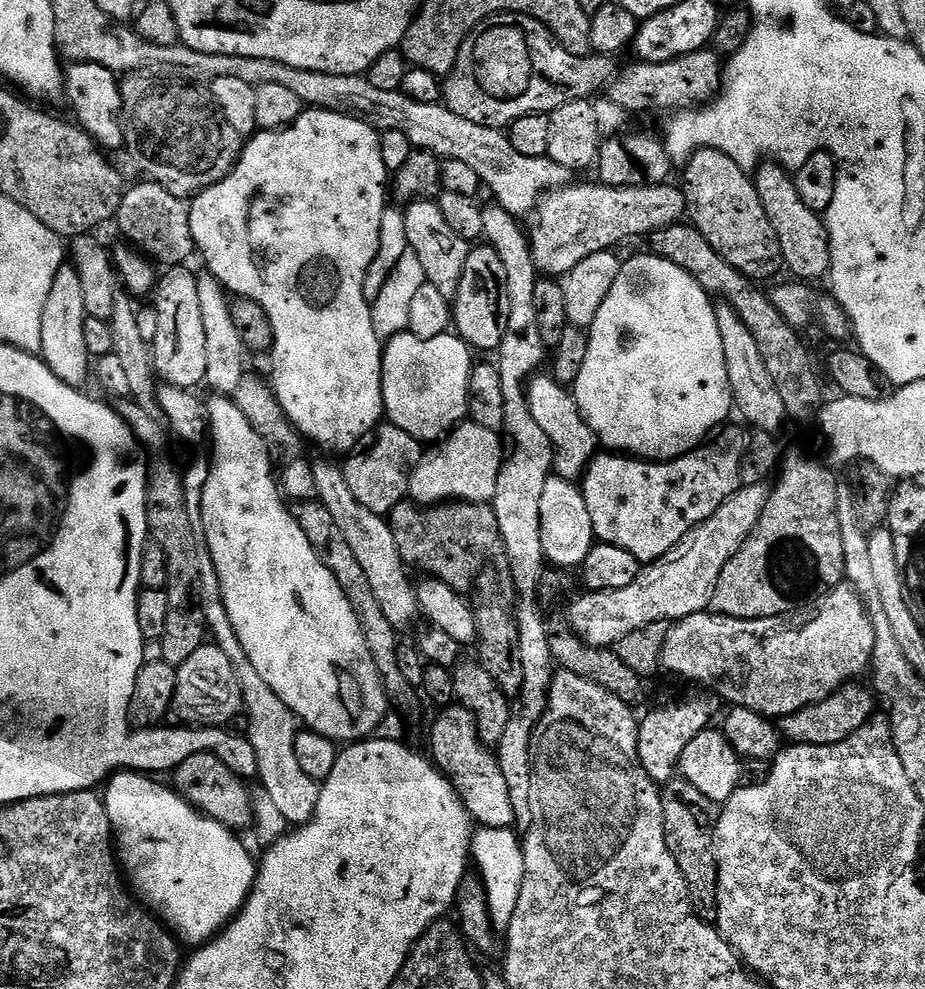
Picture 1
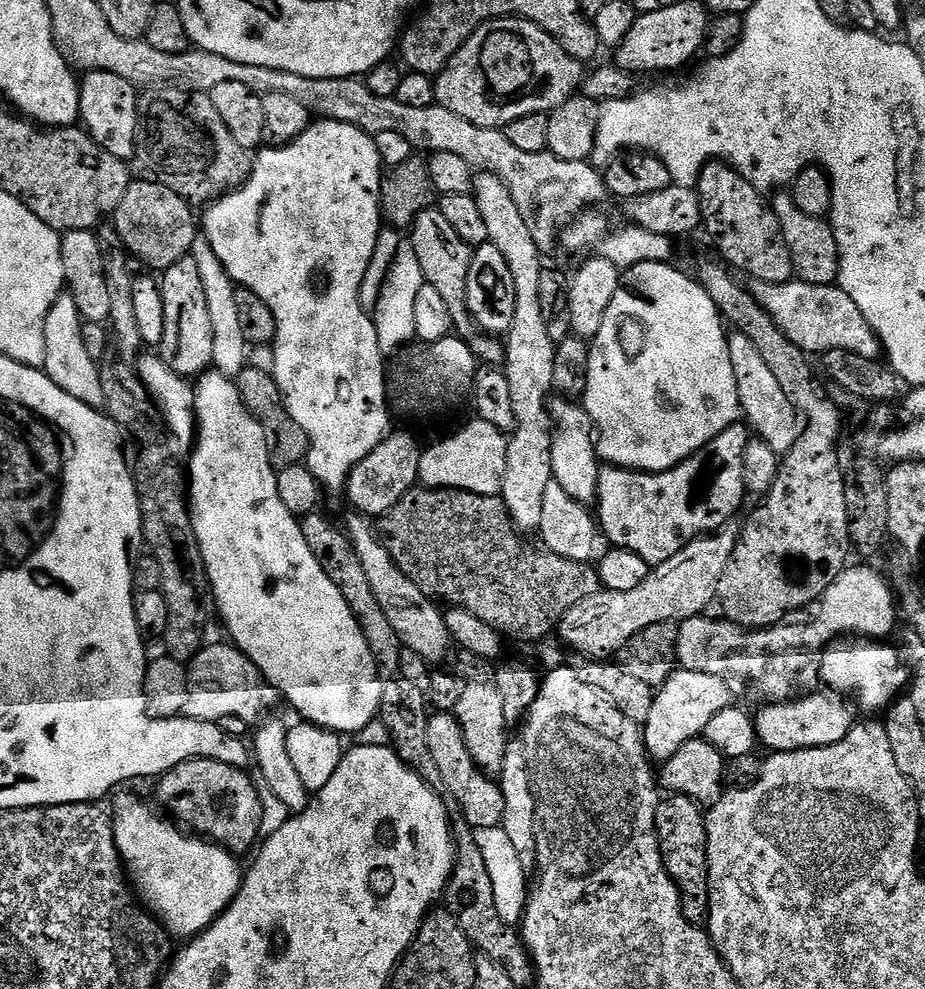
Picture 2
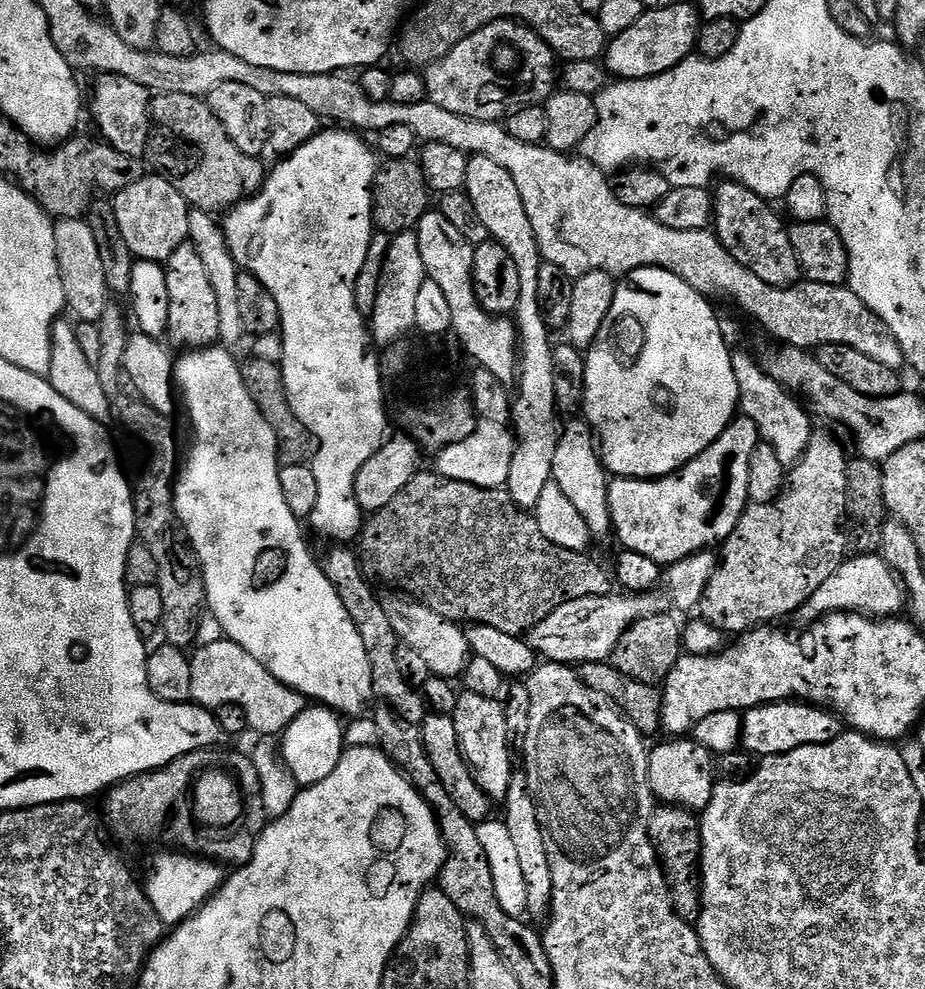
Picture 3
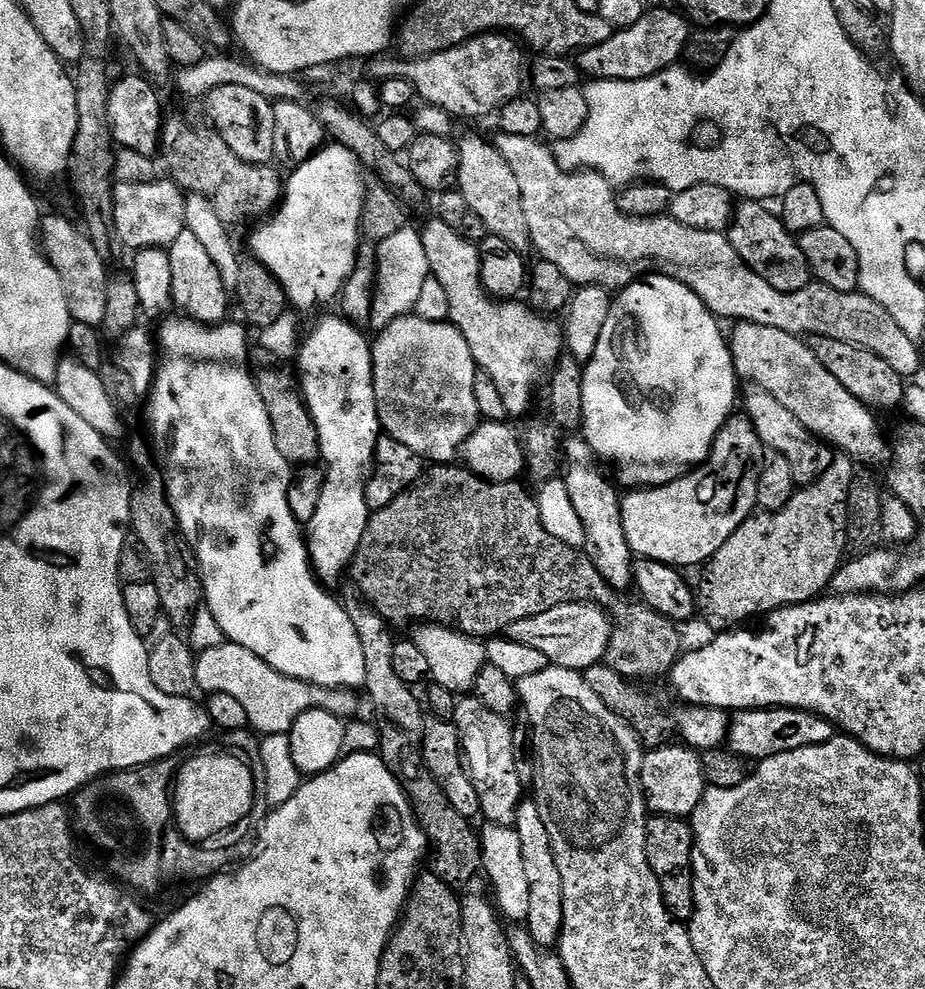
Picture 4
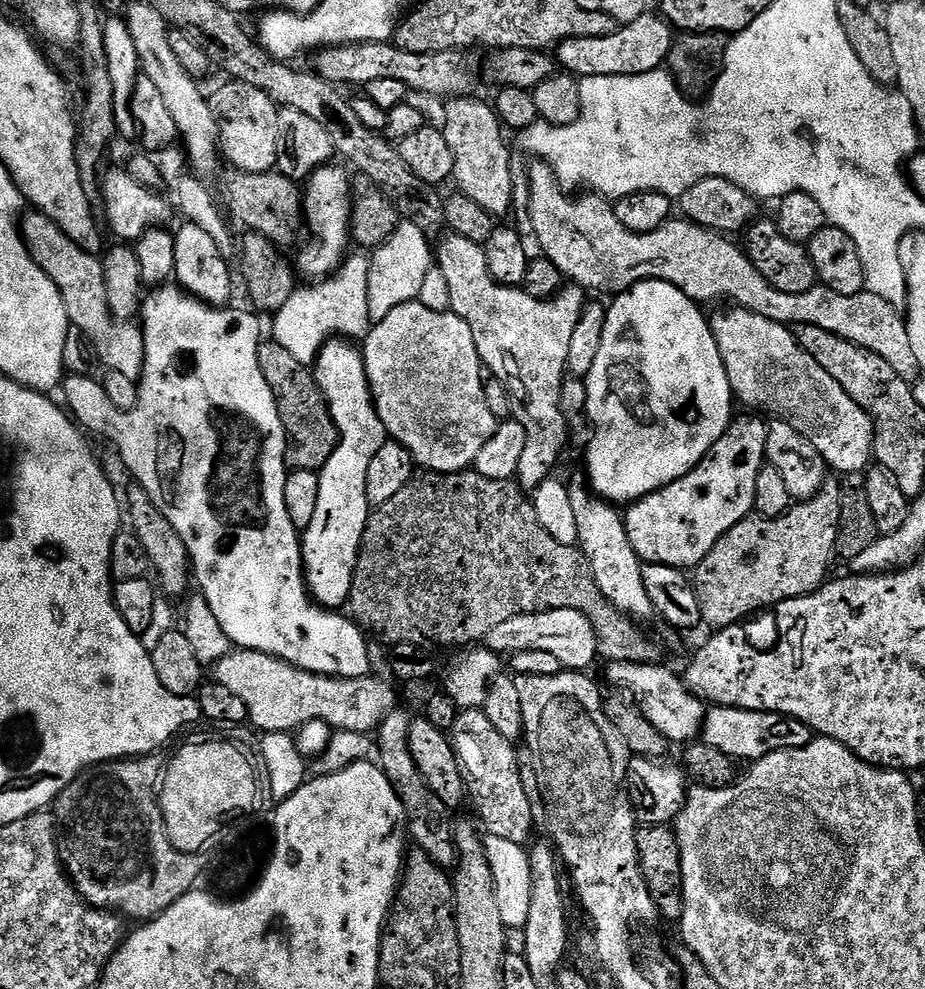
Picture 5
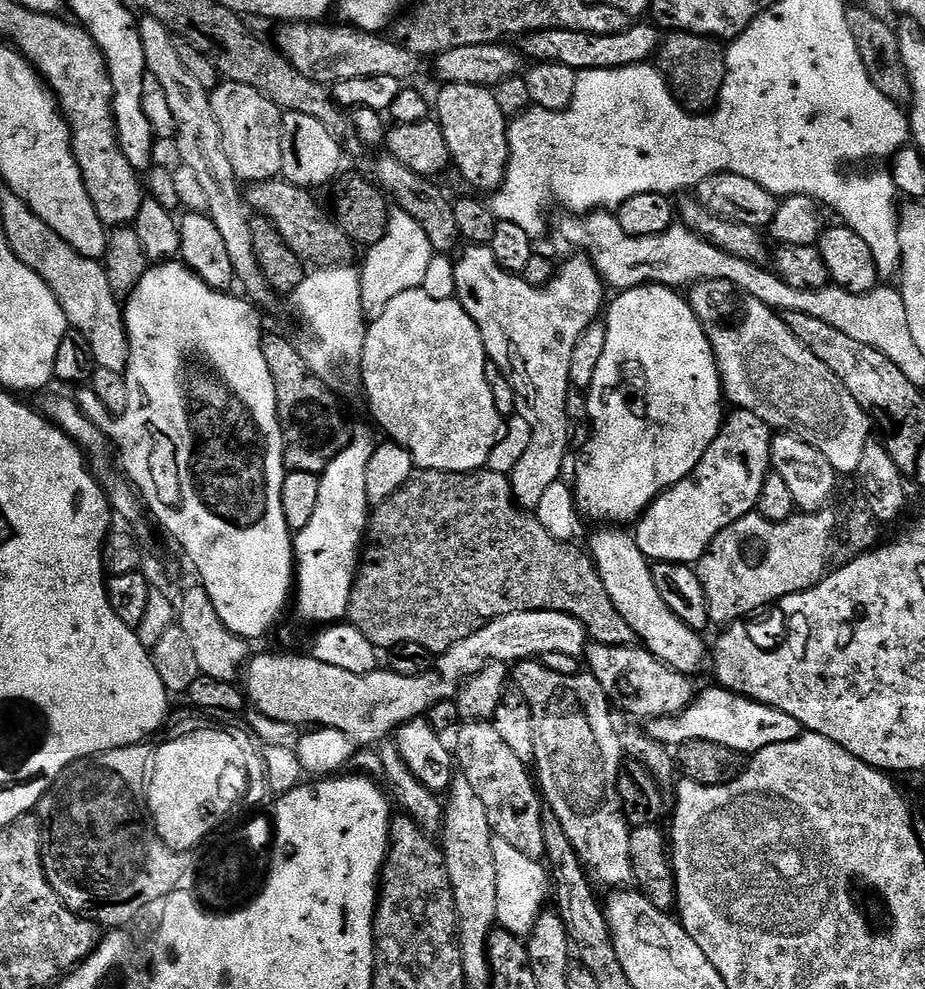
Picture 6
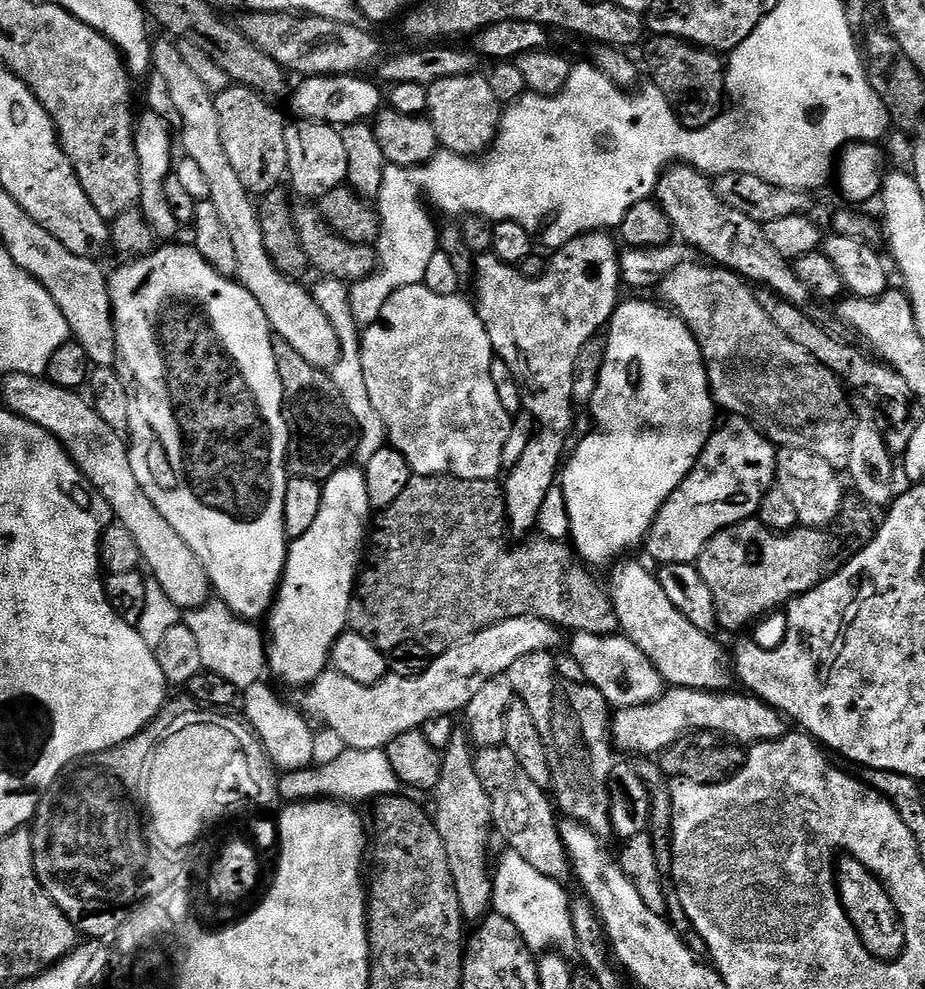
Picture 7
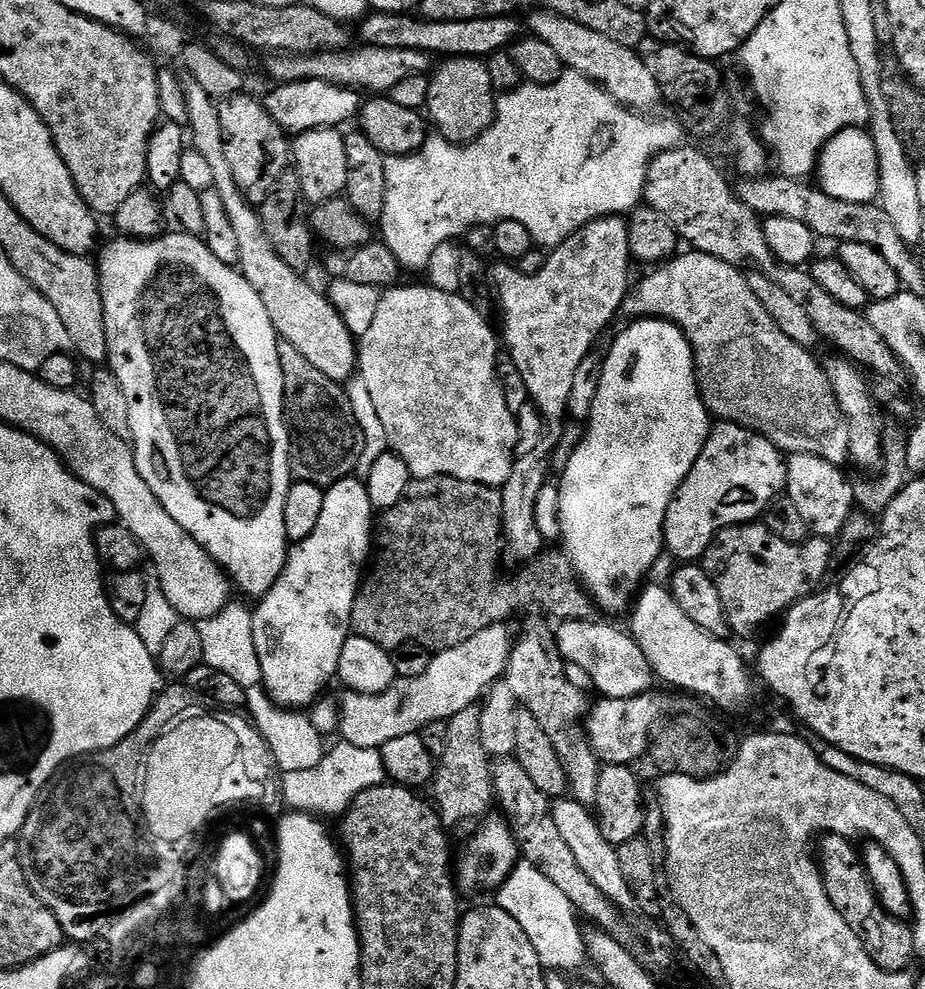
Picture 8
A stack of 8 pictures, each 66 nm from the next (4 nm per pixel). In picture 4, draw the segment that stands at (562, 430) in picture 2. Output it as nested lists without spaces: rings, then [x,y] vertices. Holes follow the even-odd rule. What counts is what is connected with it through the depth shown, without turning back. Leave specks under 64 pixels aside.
[[[583,438],[569,440],[572,440],[566,444],[567,452],[569,448],[569,460],[565,468],[563,465],[562,479],[567,493],[570,494],[570,502],[574,505],[574,511],[578,513],[578,519],[582,522],[583,551],[588,553],[598,570],[598,574],[602,574],[602,578],[610,587],[624,590],[624,587],[629,587],[632,584],[634,553],[632,547],[626,542],[626,534],[622,530],[621,493],[619,491],[616,493],[617,485],[611,479],[608,481],[600,473],[601,465],[593,453],[591,444]]]

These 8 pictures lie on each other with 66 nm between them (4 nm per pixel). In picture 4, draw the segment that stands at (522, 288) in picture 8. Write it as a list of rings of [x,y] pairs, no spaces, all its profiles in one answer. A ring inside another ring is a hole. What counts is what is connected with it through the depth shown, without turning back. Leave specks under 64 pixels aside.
[[[432,218],[425,228],[420,232],[420,246],[426,250],[426,258],[428,259],[428,270],[430,276],[438,280],[439,285],[446,290],[447,301],[449,302],[449,316],[448,320],[460,331],[462,338],[466,338],[466,346],[470,346],[470,354],[474,354],[474,362],[479,371],[487,374],[494,382],[494,386],[498,386],[498,390],[502,393],[502,402],[506,406],[506,410],[513,417],[524,416],[528,412],[528,407],[532,404],[532,395],[536,392],[536,383],[540,380],[540,371],[551,369],[552,365],[560,359],[562,353],[565,351],[566,345],[564,343],[564,329],[559,323],[556,324],[555,319],[549,318],[547,315],[541,314],[533,310],[527,303],[517,302],[516,300],[496,300],[490,296],[487,290],[482,286],[480,281],[480,249],[471,240],[463,240],[458,234],[454,234],[454,230],[450,230],[450,226],[446,226],[446,222]]]

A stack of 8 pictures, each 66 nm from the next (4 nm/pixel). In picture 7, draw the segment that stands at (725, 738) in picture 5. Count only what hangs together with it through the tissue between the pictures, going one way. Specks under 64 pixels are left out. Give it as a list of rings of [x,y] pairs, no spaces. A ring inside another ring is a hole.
[[[669,687],[653,704],[615,709],[610,720],[612,743],[624,752],[634,752],[638,758],[652,758],[666,751],[689,732],[717,732],[735,740],[741,746],[751,746],[782,738],[786,720],[775,708],[757,696],[731,696],[728,690],[703,692],[697,688]]]

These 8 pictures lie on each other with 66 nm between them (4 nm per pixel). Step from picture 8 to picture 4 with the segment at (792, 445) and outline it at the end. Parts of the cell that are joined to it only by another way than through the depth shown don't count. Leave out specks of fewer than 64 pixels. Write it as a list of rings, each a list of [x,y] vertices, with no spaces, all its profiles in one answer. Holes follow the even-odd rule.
[[[743,322],[733,328],[736,329],[732,336],[730,332],[728,349],[732,351],[732,361],[741,381],[749,380],[753,389],[774,394],[774,398],[782,402],[817,441],[833,444],[838,451],[844,452],[840,454],[853,462],[872,460],[883,450],[884,436],[876,421],[877,413],[858,402],[834,374],[827,372],[801,337],[774,330],[772,326]]]

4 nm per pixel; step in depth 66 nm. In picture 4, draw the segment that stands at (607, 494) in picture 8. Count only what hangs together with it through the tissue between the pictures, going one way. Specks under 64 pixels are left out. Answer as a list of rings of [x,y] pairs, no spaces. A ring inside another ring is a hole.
[[[647,275],[636,280],[632,284],[628,284],[626,287],[619,289],[618,295],[615,297],[612,309],[610,310],[610,318],[606,318],[606,326],[602,326],[602,334],[598,338],[598,346],[594,350],[591,360],[584,364],[584,381],[582,382],[582,410],[584,411],[584,426],[582,429],[582,436],[583,439],[587,440],[588,443],[591,444],[593,453],[595,453],[595,455],[599,457],[605,465],[607,465],[606,463],[616,464],[617,477],[615,476],[615,479],[619,481],[621,485],[624,483],[625,485],[623,487],[625,489],[643,490],[645,488],[660,488],[663,484],[674,482],[680,476],[686,475],[689,470],[703,464],[704,461],[707,460],[708,455],[712,453],[712,443],[715,442],[716,436],[722,430],[724,423],[728,421],[728,417],[733,415],[735,408],[732,407],[734,407],[735,404],[737,407],[738,404],[738,396],[736,400],[736,384],[738,385],[736,367],[732,361],[732,351],[728,349],[728,340],[726,339],[725,333],[724,336],[720,333],[720,327],[722,327],[721,321],[717,319],[717,317],[713,316],[712,311],[709,310],[708,307],[706,307],[706,305],[704,305],[698,298],[698,294],[694,294],[686,286],[682,286],[682,282],[678,282],[677,280],[671,280],[665,276]]]

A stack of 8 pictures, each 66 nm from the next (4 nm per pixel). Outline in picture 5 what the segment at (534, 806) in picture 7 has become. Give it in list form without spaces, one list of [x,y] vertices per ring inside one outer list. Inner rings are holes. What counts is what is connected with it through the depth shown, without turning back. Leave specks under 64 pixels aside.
[[[465,708],[459,713],[450,730],[452,749],[460,763],[464,774],[467,795],[470,804],[476,807],[480,815],[479,823],[484,823],[483,831],[489,836],[506,838],[506,842],[527,845],[528,828],[530,832],[530,813],[534,803],[524,789],[524,780],[520,777],[520,764],[516,761],[513,741],[502,738],[498,730],[494,730],[490,718],[486,718],[483,710]]]

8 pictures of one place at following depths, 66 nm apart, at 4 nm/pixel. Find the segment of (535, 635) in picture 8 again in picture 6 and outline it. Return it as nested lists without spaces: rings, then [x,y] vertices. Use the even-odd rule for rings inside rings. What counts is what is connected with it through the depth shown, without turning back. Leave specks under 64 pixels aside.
[[[536,658],[521,660],[515,665],[514,684],[526,698],[528,709],[532,715],[532,737],[534,738],[535,756],[534,776],[538,781],[538,791],[542,797],[543,803],[546,805],[547,811],[553,812],[554,815],[556,815],[558,822],[562,826],[562,830],[566,834],[566,838],[572,843],[572,849],[576,851],[589,877],[591,877],[597,885],[599,885],[598,883],[605,884],[608,890],[620,890],[625,886],[631,885],[633,883],[632,863],[630,862],[630,834],[632,833],[632,828],[628,823],[628,819],[624,816],[623,808],[620,807],[620,795],[616,789],[618,786],[620,766],[625,763],[626,757],[622,750],[622,746],[618,742],[618,734],[614,730],[614,722],[612,721],[613,709],[610,707],[608,695],[602,690],[602,686],[598,686],[598,682],[591,674],[581,674],[578,676],[554,674],[554,670],[550,670]]]

